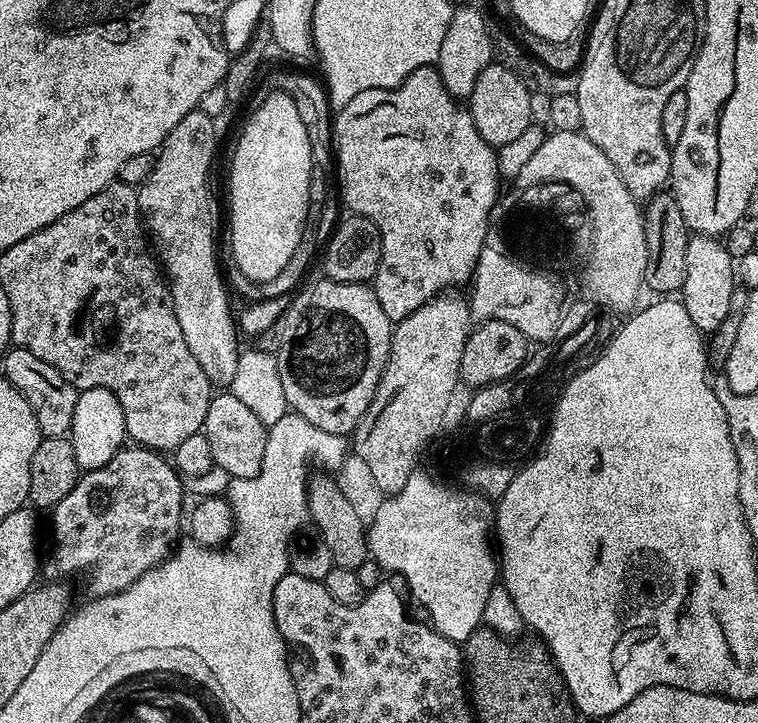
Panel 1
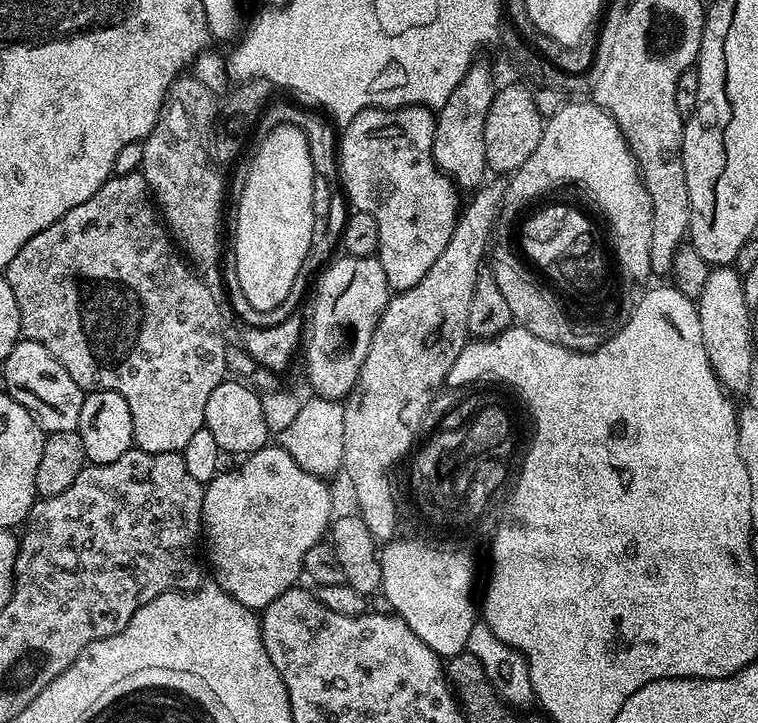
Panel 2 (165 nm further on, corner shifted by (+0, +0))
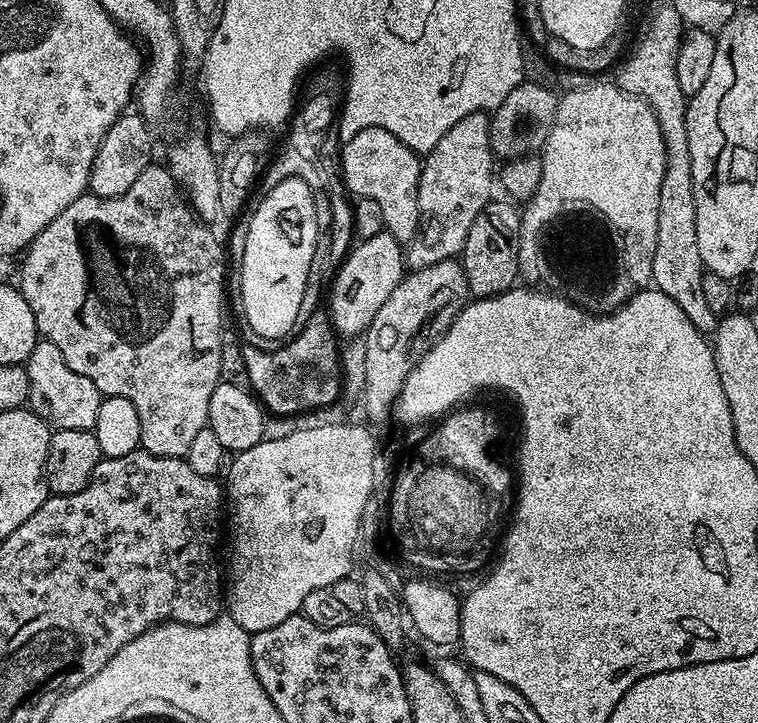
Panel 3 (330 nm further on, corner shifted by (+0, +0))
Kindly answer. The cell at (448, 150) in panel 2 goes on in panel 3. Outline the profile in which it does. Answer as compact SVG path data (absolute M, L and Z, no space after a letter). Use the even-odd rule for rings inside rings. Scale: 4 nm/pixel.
M471 112L470 114L466 114L466 118L454 122L454 126L450 126L450 130L446 130L446 134L442 134L442 138L438 138L438 146L434 146L434 150L423 157L420 170L420 185L418 186L420 226L418 235L414 241L414 246L412 246L416 248L409 247L406 252L406 264L409 269L415 270L418 268L425 268L426 266L434 266L438 262L457 259L457 257L463 253L466 234L470 234L470 226L474 226L474 218L478 218L478 214L483 208L487 208L490 201L493 199L492 184L494 188L494 168L492 172L492 163L494 163L494 157L492 155L492 147L490 146L490 119L482 112Z

